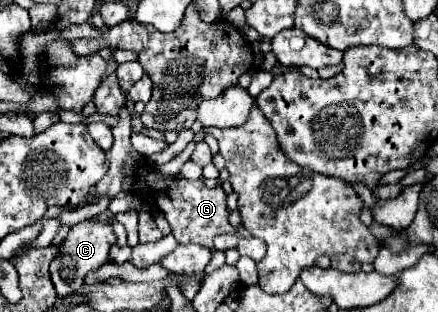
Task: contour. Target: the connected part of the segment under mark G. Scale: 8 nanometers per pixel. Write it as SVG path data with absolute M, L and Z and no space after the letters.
M133 163L131 171L133 191L141 199L153 199L153 207L159 209L173 229L173 237L179 243L199 243L213 249L213 239L223 233L231 233L229 209L227 209L227 193L217 187L207 187L201 179L185 179L181 173L177 175L161 175L155 169L149 169L141 163Z

